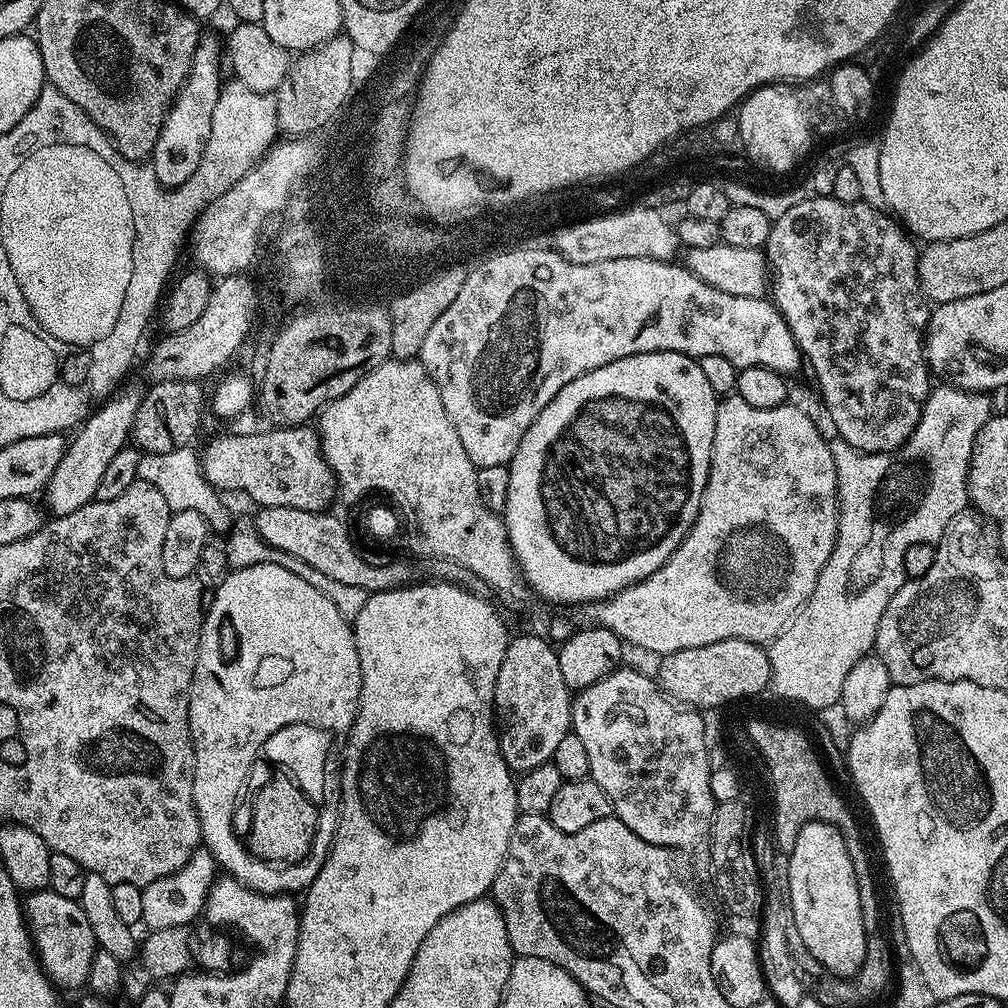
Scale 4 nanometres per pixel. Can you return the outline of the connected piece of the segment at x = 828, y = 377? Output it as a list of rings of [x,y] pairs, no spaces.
[[[813,195],[809,199],[800,198],[796,205],[786,211],[786,214],[772,222],[770,238],[766,245],[766,259],[770,269],[770,299],[790,326],[790,334],[796,340],[800,355],[806,361],[807,367],[809,364],[816,371],[816,380],[820,383],[820,396],[824,399],[823,411],[833,419],[837,437],[860,452],[899,453],[914,434],[920,421],[920,413],[924,411],[924,401],[928,399],[930,391],[930,383],[928,384],[930,373],[928,362],[924,359],[924,332],[922,331],[928,326],[930,304],[920,290],[916,269],[918,248],[912,245],[913,237],[887,211],[879,212],[878,209],[864,204],[865,202],[847,204],[831,196]]]

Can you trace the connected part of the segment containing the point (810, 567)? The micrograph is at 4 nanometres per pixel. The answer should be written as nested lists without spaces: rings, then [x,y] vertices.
[[[735,394],[723,397],[716,406],[716,425],[714,426],[714,442],[712,443],[712,457],[704,497],[700,509],[692,523],[691,530],[684,536],[684,541],[674,550],[674,554],[654,574],[644,580],[615,592],[607,600],[597,600],[587,605],[586,612],[593,625],[605,628],[624,641],[625,645],[645,648],[648,652],[657,652],[657,657],[663,658],[678,650],[690,650],[698,646],[706,646],[723,640],[754,640],[770,642],[783,630],[793,616],[804,607],[810,598],[814,586],[818,582],[818,574],[826,564],[834,546],[836,545],[836,531],[840,509],[836,503],[836,467],[830,454],[828,441],[824,440],[817,428],[817,421],[808,417],[805,409],[798,408],[789,402],[770,410],[758,410],[758,406],[750,406]]]

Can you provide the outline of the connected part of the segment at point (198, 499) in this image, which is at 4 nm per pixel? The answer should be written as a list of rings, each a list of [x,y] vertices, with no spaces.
[[[188,445],[163,454],[143,453],[139,460],[137,477],[155,486],[166,499],[171,513],[197,509],[203,514],[209,531],[213,535],[220,535],[220,538],[225,537],[232,531],[236,518],[233,518],[229,506],[222,500],[223,495],[205,478],[200,466],[199,453],[193,450],[194,448]]]

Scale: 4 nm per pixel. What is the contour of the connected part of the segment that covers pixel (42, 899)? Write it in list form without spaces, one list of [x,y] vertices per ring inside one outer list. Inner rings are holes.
[[[41,890],[27,893],[22,907],[28,933],[32,936],[36,959],[44,975],[56,985],[57,989],[80,987],[83,989],[88,983],[90,966],[94,962],[98,945],[94,938],[94,930],[90,930],[90,921],[87,920],[82,906],[70,898],[62,898],[62,894]]]

